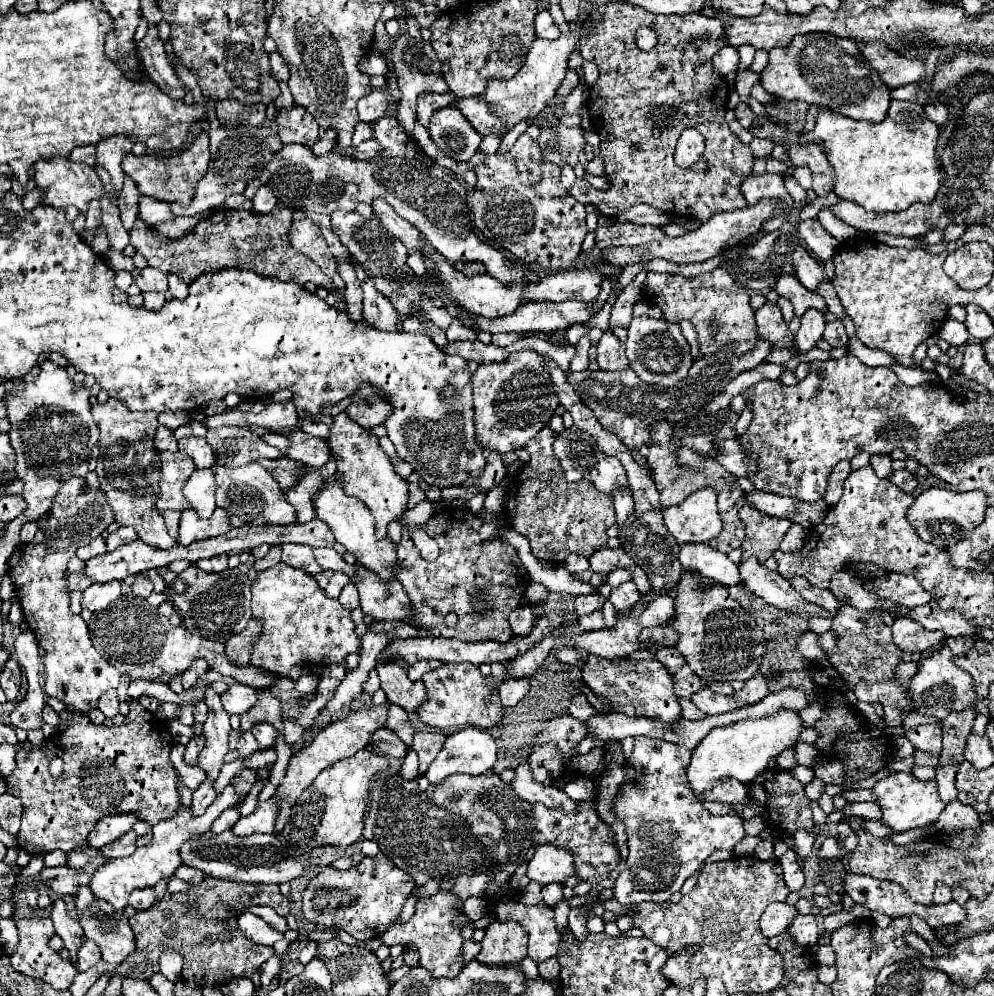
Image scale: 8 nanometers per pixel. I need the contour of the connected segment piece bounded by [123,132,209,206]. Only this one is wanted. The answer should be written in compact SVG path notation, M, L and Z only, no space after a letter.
M201 132L187 150L183 150L181 154L175 154L175 156L127 154L123 158L125 174L129 174L135 180L135 184L143 196L151 196L155 200L165 200L165 202L175 202L181 206L189 206L193 202L197 182L205 176L207 166L209 166L209 136L205 132Z

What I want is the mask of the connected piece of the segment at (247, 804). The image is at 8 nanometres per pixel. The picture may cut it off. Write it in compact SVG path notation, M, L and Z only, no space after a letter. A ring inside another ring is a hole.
M257 786L257 790L251 790L249 798L245 798L245 802L239 806L241 816L247 816L247 814L251 814L251 812L255 810L255 806L257 806L257 796L259 796L259 790L261 790L261 788L263 788L263 786Z

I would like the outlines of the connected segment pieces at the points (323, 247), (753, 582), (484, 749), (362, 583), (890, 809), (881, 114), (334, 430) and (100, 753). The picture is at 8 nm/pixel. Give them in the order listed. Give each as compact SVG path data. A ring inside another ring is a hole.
M293 220L289 228L289 242L297 252L311 258L327 276L333 276L337 272L335 258L331 258L321 228L313 220Z
M749 558L745 562L739 562L739 574L741 582L759 598L765 602L771 602L773 606L779 606L789 612L805 612L811 616L833 616L825 612L819 606L813 606L801 598L801 594L779 574L767 570L757 558Z
M463 728L447 736L441 752L427 770L427 778L431 784L439 784L443 778L457 772L481 774L491 770L495 760L495 740L481 728Z
M357 564L353 584L359 590L359 606L375 620L401 622L413 614L407 594L397 578L383 582L373 570Z
M907 772L889 774L887 778L875 782L871 792L877 796L877 806L881 808L879 822L891 828L893 832L905 832L911 828L929 826L939 818L941 810L945 808L945 804L939 800L935 780L919 780Z
M825 32L799 34L789 46L771 48L769 64L761 72L761 86L785 100L803 100L843 114L853 120L881 122L887 114L891 96L889 88L879 80L879 74L865 62L857 44L849 38L839 38Z
M345 412L333 418L327 442L333 450L333 458L337 460L337 472L345 480L345 490L349 490L349 494L357 496L361 502L365 502L365 506L375 516L375 536L385 538L387 524L407 510L407 482L393 470L387 454L379 446L377 436L351 422L345 416Z
M139 702L131 704L131 710L121 726L95 726L89 722L85 714L77 714L71 718L67 730L53 734L45 740L43 746L35 750L17 750L17 766L11 776L5 778L7 792L21 800L21 830L17 834L17 846L29 854L47 854L55 848L63 852L71 852L75 848L89 848L89 834L95 824L105 814L119 812L135 812L141 818L147 816L147 822L159 822L169 818L177 806L181 806L177 794L177 776L173 772L173 764L169 760L169 750L173 746L173 736L169 734L167 724L151 712L145 712ZM61 756L65 768L61 776L51 776L47 770L49 758Z

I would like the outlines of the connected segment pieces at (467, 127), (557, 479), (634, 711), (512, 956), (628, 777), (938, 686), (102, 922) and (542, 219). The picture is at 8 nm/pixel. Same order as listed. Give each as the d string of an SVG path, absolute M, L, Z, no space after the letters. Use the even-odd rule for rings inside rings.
M453 106L441 108L437 114L433 114L429 134L441 152L451 154L451 158L459 162L467 162L477 152L481 142L481 134L477 134L471 122L465 120L463 114Z
M545 426L533 440L529 440L527 452L531 454L531 460L517 474L505 510L511 518L511 526L529 540L531 552L539 560L559 564L571 552L591 556L595 550L607 546L607 528L615 524L615 510L609 492L599 492L587 480L565 482L551 448L553 438L555 432Z
M587 656L581 672L591 692L597 694L597 698L607 700L613 712L623 712L627 716L653 716L663 722L675 722L681 718L681 708L673 694L673 678L657 660L625 658L625 662L605 662L603 658Z
M493 920L485 928L483 948L475 956L485 964L519 964L525 958L527 932L519 922Z
M635 738L633 754L625 764L623 796L615 798L617 820L625 822L629 838L629 860L615 880L615 898L621 904L669 900L713 850L731 850L745 836L743 820L737 814L715 816L691 792L685 780L689 758L691 750L681 744Z
M949 648L939 650L931 658L919 660L919 672L911 678L909 690L913 694L913 704L917 706L917 710L927 716L937 716L939 720L943 720L949 712L965 710L967 706L977 702L973 678L953 662L953 654L949 654Z
M77 886L77 894L73 898L73 908L79 916L85 938L97 942L105 962L121 964L135 950L135 936L133 936L133 930L129 926L129 920L127 920L125 912L123 910L113 910L113 906L109 906L109 902L105 902L103 898L95 898L93 892L89 890L89 886Z
M523 132L509 152L487 154L485 160L475 166L475 172L477 172L477 186L471 202L475 214L475 226L481 230L481 234L487 238L491 246L509 252L509 256L513 256L517 262L535 264L551 272L571 270L575 266L581 252L581 242L589 232L585 226L585 206L577 202L561 186L559 180L561 168L543 160L537 140L533 140L527 132Z

